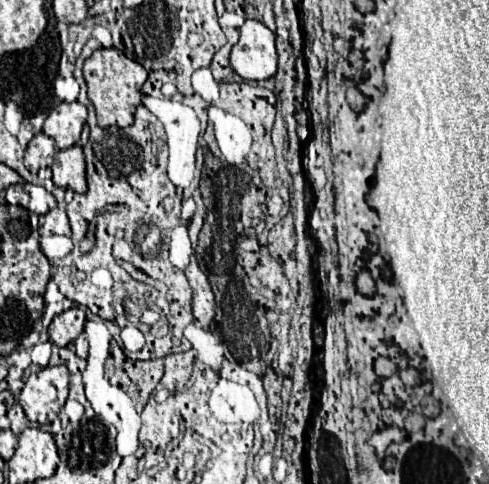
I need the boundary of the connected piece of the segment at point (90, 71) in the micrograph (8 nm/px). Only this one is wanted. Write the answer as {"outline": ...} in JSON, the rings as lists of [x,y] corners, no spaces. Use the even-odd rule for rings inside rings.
{"outline":[[[98,48],[84,62],[84,80],[88,84],[88,98],[96,108],[96,118],[100,128],[124,128],[134,122],[134,110],[142,98],[142,84],[146,82],[148,72],[134,60],[126,58],[124,52],[116,48]]]}

